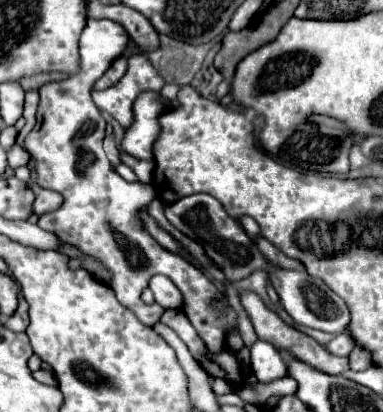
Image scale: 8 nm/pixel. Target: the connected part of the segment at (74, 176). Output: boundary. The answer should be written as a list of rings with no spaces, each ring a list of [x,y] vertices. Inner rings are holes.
[[[90,18],[82,36],[80,36],[80,56],[82,56],[82,62],[80,62],[80,72],[70,76],[68,80],[62,80],[62,82],[52,82],[52,84],[46,84],[40,88],[40,106],[38,106],[38,112],[36,112],[36,126],[32,128],[32,132],[26,136],[26,148],[30,150],[30,154],[36,158],[36,168],[38,168],[38,184],[42,188],[48,188],[48,190],[54,190],[58,194],[62,194],[64,202],[60,204],[58,210],[54,212],[48,212],[48,214],[42,214],[40,220],[38,220],[38,226],[42,226],[44,230],[50,230],[52,234],[58,234],[58,238],[62,242],[68,242],[76,248],[80,248],[82,252],[86,250],[88,256],[96,258],[98,262],[102,262],[108,272],[110,272],[110,286],[116,294],[116,298],[132,308],[132,292],[130,290],[136,290],[138,294],[144,290],[144,286],[148,284],[148,280],[154,276],[154,274],[164,274],[168,276],[172,282],[182,291],[184,296],[184,314],[182,310],[166,310],[160,318],[160,322],[164,322],[166,326],[170,326],[180,338],[182,342],[188,346],[190,354],[200,360],[204,364],[204,368],[214,376],[214,378],[226,378],[228,382],[232,384],[240,384],[242,382],[242,370],[240,370],[240,364],[238,360],[234,358],[234,352],[228,352],[224,350],[226,348],[226,336],[232,334],[232,332],[238,332],[238,316],[236,312],[232,310],[232,306],[228,304],[226,296],[221,293],[213,282],[198,270],[194,268],[190,262],[186,262],[184,258],[164,250],[142,226],[140,218],[138,218],[138,208],[144,208],[148,205],[150,200],[156,197],[156,192],[152,184],[145,184],[142,182],[136,182],[136,184],[130,184],[126,182],[124,178],[120,178],[114,168],[110,166],[104,150],[102,150],[102,140],[104,140],[104,128],[106,128],[106,120],[102,118],[100,110],[96,108],[96,104],[92,102],[90,98],[90,90],[92,90],[92,84],[94,80],[98,80],[98,76],[102,76],[108,66],[112,64],[112,60],[116,56],[120,56],[126,48],[126,30],[114,22],[114,20],[106,20],[106,18]],[[214,302],[222,304],[224,310],[216,308]],[[204,344],[208,346],[208,350],[224,350],[222,354],[218,356],[212,356],[212,358],[206,358],[210,356],[210,352],[204,348]]]

